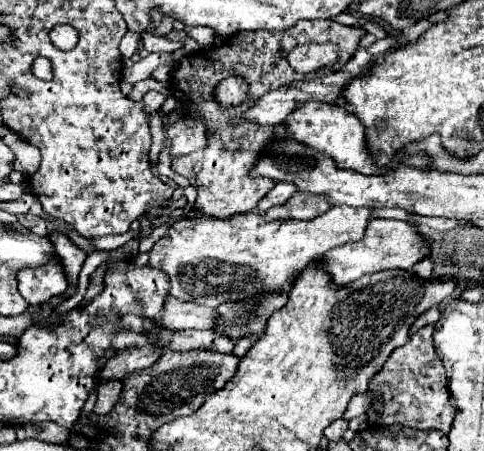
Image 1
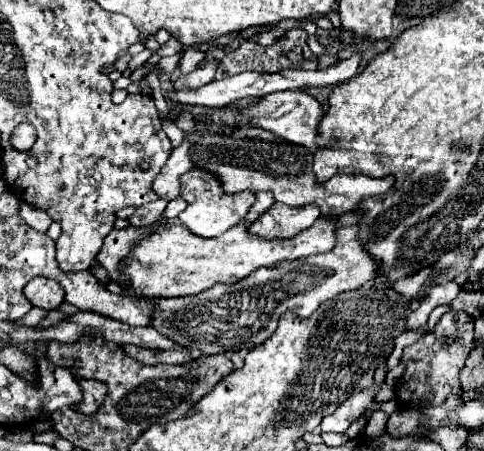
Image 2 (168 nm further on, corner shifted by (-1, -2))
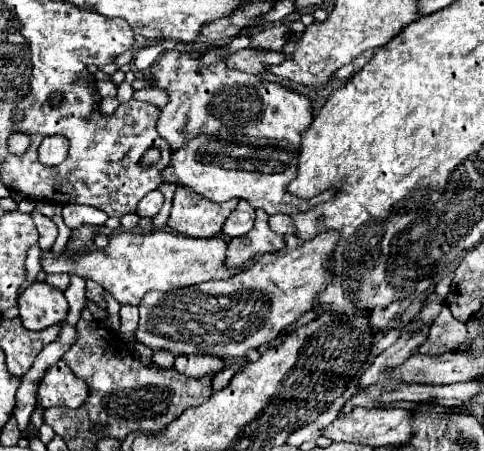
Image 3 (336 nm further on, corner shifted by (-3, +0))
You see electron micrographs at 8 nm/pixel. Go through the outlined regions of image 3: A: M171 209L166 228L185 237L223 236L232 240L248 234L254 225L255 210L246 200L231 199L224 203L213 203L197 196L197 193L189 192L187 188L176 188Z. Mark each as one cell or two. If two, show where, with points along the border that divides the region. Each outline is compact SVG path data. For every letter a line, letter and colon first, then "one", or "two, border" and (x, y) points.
A: two, border (238, 200), (221, 225), (221, 235)

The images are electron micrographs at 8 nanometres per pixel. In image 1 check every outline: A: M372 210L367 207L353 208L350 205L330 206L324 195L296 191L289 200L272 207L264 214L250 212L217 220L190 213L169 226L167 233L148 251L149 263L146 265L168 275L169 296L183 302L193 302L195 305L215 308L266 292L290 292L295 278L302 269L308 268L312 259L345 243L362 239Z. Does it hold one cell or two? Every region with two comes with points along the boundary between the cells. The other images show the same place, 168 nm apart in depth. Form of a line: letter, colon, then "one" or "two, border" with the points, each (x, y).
A: two, border (329, 205), (325, 212), (307, 220), (287, 219), (268, 221), (263, 218), (262, 214)

